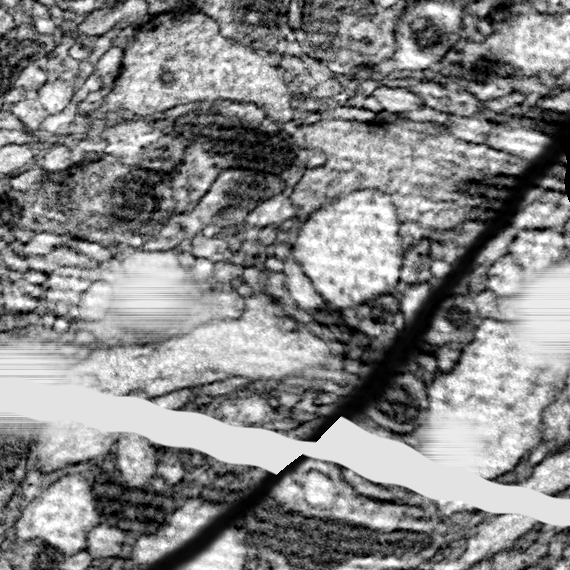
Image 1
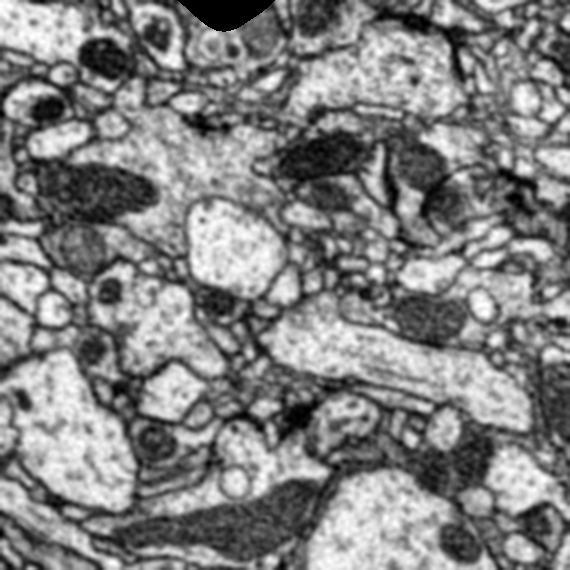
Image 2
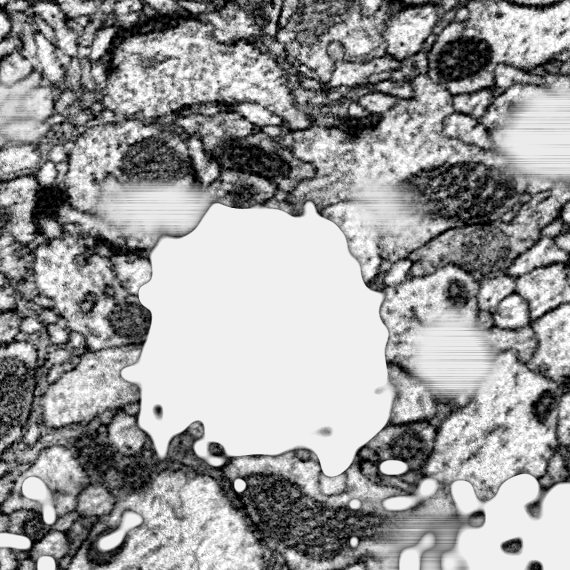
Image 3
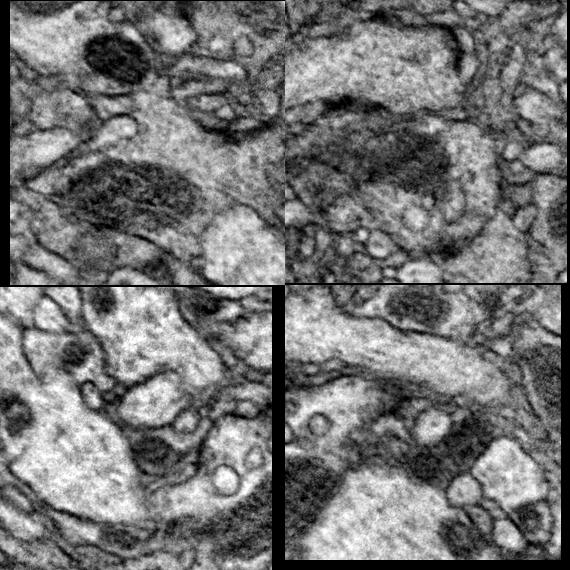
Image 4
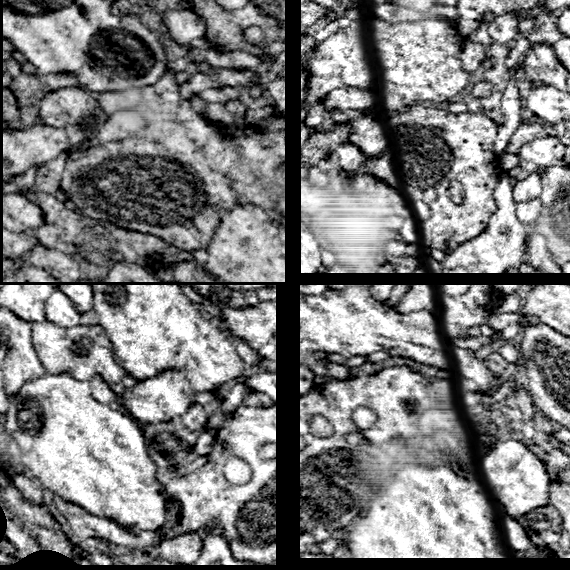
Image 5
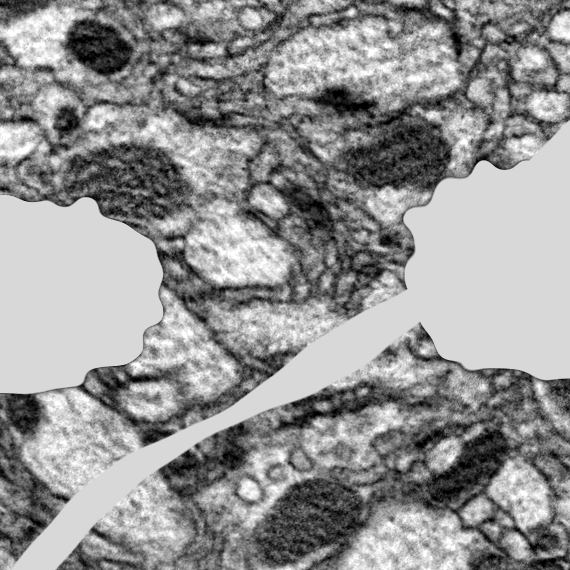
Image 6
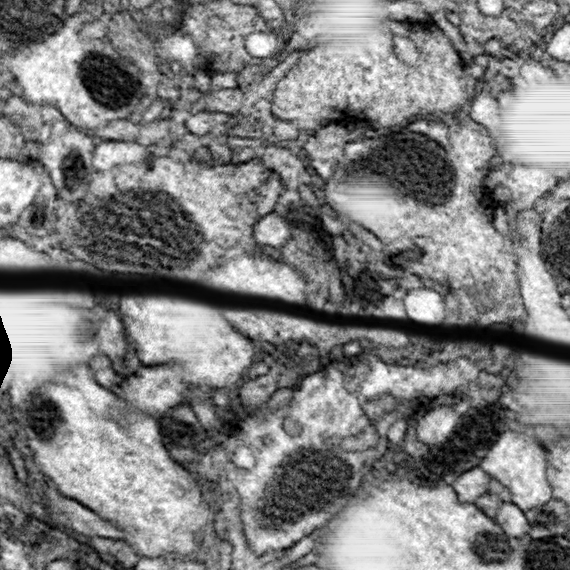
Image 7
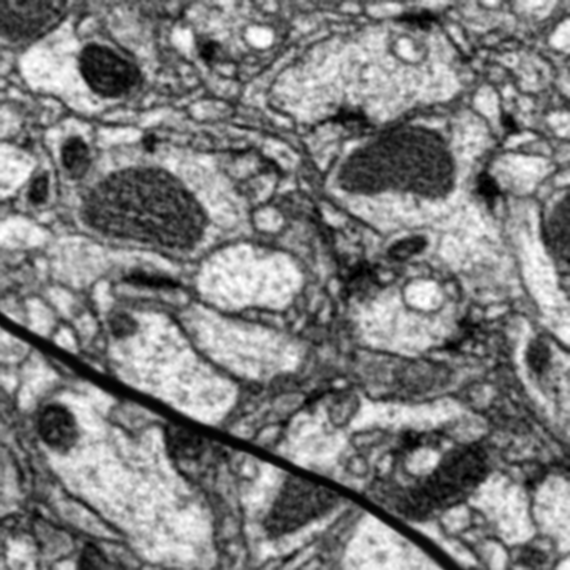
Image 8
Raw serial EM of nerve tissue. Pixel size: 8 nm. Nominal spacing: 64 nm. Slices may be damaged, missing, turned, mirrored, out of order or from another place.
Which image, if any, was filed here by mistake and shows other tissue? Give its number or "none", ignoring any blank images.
none

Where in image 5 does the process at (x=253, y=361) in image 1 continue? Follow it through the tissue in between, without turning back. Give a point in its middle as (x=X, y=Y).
(x=346, y=321)

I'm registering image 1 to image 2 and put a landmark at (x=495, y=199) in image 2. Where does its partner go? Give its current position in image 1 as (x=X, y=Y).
(x=84, y=193)

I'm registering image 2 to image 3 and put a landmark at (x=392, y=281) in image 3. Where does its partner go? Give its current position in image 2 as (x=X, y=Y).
(x=177, y=281)

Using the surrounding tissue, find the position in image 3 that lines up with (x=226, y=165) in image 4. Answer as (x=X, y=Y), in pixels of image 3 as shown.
(x=352, y=165)

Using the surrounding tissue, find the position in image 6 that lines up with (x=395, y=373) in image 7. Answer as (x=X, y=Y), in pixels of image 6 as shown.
(x=404, y=411)

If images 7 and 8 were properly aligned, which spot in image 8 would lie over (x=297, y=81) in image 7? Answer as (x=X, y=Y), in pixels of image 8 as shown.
(x=295, y=76)

